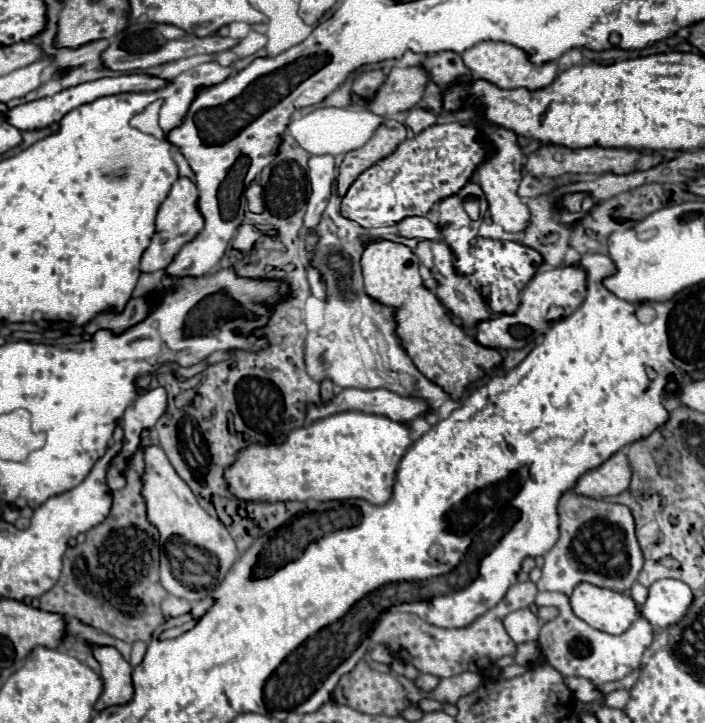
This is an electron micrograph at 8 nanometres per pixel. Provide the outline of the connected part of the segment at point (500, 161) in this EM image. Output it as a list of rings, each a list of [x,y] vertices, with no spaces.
[[[498,128],[496,132],[488,134],[486,138],[492,140],[494,150],[492,150],[492,156],[476,170],[474,180],[480,184],[480,188],[486,194],[492,222],[500,224],[506,232],[512,232],[512,234],[524,232],[530,224],[530,208],[518,196],[518,186],[522,180],[522,158],[524,158],[522,148],[516,142],[516,134],[506,128]]]

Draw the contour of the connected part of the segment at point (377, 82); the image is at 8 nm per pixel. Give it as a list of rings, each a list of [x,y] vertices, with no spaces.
[[[372,70],[372,72],[362,74],[362,76],[354,82],[352,90],[354,90],[354,94],[360,96],[362,100],[370,100],[370,98],[378,92],[378,88],[384,84],[384,80],[386,80],[386,74],[384,74],[384,72]]]

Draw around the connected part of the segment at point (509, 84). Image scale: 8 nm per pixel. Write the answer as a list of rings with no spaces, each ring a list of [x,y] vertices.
[[[480,42],[472,48],[468,48],[462,54],[462,60],[466,64],[466,68],[470,70],[470,74],[474,78],[484,78],[492,84],[496,84],[498,88],[544,88],[548,84],[552,84],[558,76],[558,64],[556,62],[546,62],[542,66],[536,66],[530,62],[528,54],[514,46],[514,44],[504,44],[504,42]]]

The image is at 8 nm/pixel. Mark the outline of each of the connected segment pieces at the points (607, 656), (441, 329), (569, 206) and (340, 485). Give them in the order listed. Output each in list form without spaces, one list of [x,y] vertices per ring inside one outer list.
[[[538,592],[536,604],[538,606],[544,606],[544,604],[558,606],[558,610],[560,610],[558,618],[542,624],[542,628],[540,628],[538,644],[540,644],[548,664],[554,666],[562,676],[582,676],[582,678],[594,682],[596,686],[620,680],[620,678],[628,676],[632,670],[636,670],[640,666],[644,650],[652,644],[652,638],[654,638],[654,630],[648,624],[648,620],[644,620],[644,618],[638,618],[636,622],[632,622],[632,626],[626,632],[622,632],[620,636],[600,632],[600,630],[588,626],[584,620],[580,620],[572,612],[568,596],[562,592]]]
[[[370,240],[364,244],[360,264],[366,294],[380,304],[394,308],[396,336],[406,354],[428,380],[440,384],[454,400],[458,400],[472,382],[502,364],[502,354],[498,350],[478,344],[458,324],[454,324],[436,294],[424,286],[418,272],[418,256],[408,246],[392,240]]]
[[[568,194],[568,196],[564,196],[564,200],[560,200],[560,206],[570,212],[580,212],[580,204],[584,198],[586,198],[586,194]]]
[[[340,412],[318,420],[310,426],[302,426],[290,432],[284,444],[252,444],[240,452],[236,464],[228,468],[228,486],[234,496],[242,500],[348,500],[348,498],[364,498],[372,504],[386,504],[392,496],[394,476],[398,470],[398,462],[404,456],[406,448],[412,444],[410,426],[402,422],[394,422],[386,416],[366,414],[366,412]]]

